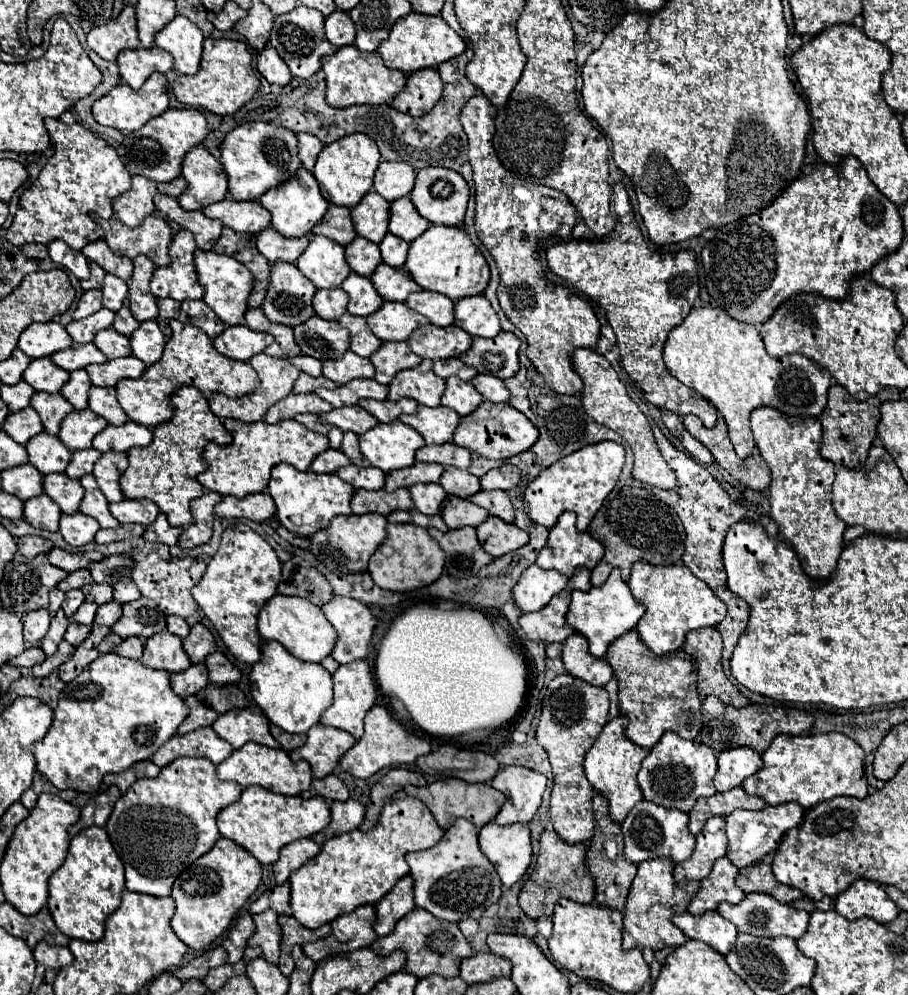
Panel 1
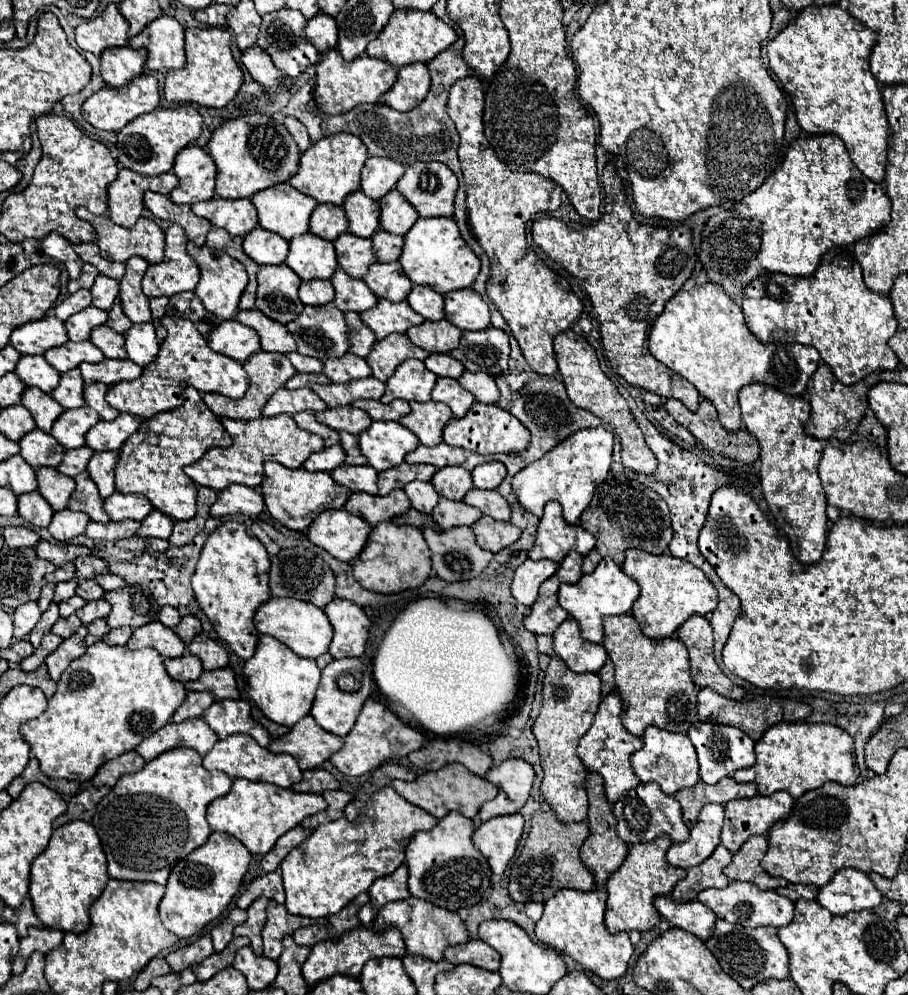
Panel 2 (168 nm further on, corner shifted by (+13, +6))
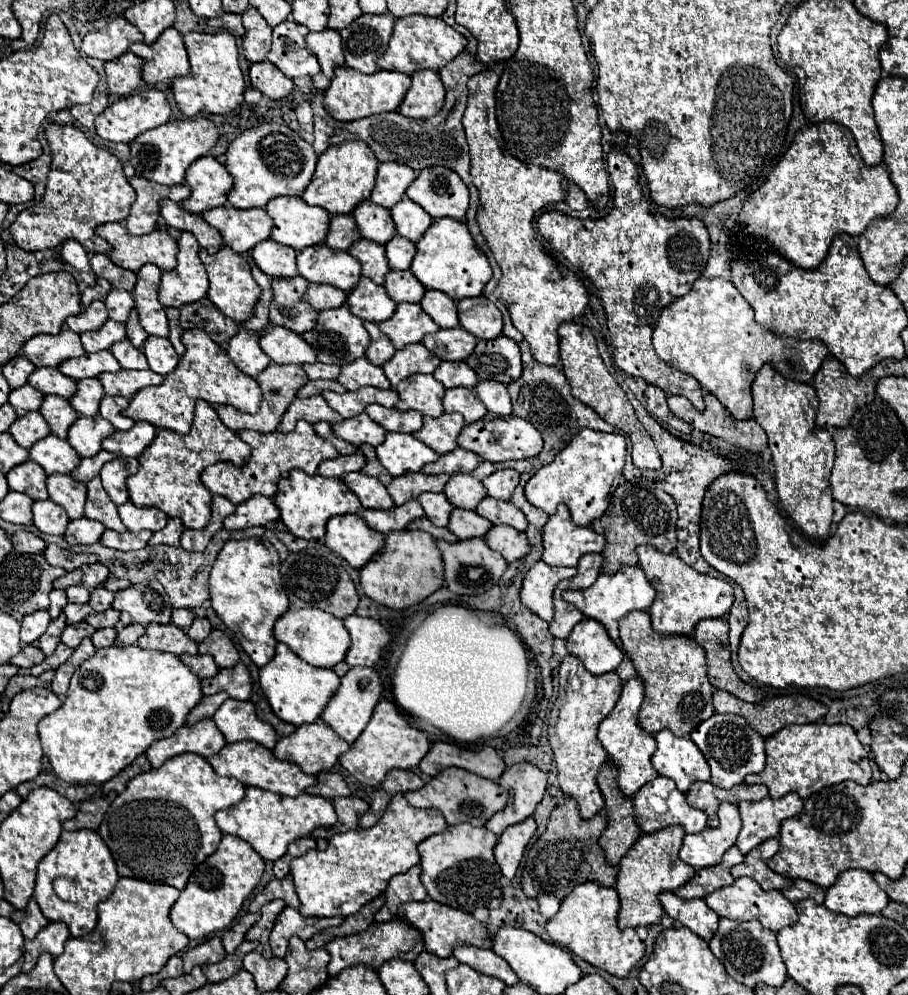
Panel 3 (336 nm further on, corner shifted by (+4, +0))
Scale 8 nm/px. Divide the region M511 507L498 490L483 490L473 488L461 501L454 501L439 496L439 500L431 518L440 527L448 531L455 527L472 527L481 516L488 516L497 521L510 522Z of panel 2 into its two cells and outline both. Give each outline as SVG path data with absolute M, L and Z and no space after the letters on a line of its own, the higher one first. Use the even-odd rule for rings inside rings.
M473 488L462 501L467 505L480 509L483 516L497 519L497 521L510 522L511 520L511 507L498 490Z
M439 496L438 503L431 514L431 518L443 531L462 526L470 528L481 519L481 516L483 513L477 507L467 505L462 500L454 501L443 496Z

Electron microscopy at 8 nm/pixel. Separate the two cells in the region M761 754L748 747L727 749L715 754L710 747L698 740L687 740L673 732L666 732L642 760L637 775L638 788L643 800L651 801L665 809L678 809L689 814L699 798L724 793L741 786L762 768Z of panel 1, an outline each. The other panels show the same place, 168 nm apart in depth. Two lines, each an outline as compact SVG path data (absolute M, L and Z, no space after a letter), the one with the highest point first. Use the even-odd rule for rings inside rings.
M666 732L642 760L637 775L638 788L643 800L689 814L699 798L710 797L717 792L713 783L717 769L717 754L710 747L696 739L687 740L676 733Z
M748 747L721 751L717 753L717 762L718 769L713 783L720 793L741 786L744 780L754 775L763 765L761 754Z

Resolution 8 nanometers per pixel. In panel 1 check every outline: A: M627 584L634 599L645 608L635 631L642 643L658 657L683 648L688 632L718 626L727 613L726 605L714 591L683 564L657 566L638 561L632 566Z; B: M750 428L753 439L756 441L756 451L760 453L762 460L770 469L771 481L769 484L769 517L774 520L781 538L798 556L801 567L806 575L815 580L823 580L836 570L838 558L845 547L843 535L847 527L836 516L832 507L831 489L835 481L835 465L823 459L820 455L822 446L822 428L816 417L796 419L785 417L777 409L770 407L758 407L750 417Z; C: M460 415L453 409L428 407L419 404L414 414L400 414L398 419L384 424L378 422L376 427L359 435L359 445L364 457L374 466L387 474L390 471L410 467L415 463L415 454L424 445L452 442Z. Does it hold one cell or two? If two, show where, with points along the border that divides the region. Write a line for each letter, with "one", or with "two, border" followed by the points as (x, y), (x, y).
A: one
B: one
C: two, border (397, 419), (409, 424), (427, 443)

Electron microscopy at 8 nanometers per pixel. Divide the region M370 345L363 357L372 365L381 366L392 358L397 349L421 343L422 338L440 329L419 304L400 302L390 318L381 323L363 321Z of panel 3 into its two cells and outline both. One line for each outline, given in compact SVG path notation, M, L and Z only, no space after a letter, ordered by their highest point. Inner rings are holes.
M406 302L398 303L392 316L377 325L396 349L421 343L425 335L440 329L419 304Z
M363 321L363 325L370 337L370 345L367 347L363 357L366 357L372 365L384 365L388 359L392 358L397 349L393 348L389 337L382 333L377 323Z

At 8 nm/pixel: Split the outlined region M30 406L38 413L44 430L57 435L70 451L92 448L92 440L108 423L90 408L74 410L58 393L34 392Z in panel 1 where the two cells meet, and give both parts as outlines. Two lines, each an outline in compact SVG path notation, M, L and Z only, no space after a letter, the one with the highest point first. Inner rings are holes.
M34 392L30 406L38 413L44 430L50 435L59 435L60 426L74 407L58 393Z
M90 408L74 410L62 421L57 437L70 451L92 448L92 440L108 423Z

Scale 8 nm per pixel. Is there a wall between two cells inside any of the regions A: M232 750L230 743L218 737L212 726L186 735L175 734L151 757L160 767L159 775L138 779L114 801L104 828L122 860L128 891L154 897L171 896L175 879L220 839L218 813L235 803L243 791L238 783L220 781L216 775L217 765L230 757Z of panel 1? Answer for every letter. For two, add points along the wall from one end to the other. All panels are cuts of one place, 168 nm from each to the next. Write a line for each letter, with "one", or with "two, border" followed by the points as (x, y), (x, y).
A: two, border (216, 765), (209, 758), (203, 756), (185, 755), (178, 756), (160, 768)

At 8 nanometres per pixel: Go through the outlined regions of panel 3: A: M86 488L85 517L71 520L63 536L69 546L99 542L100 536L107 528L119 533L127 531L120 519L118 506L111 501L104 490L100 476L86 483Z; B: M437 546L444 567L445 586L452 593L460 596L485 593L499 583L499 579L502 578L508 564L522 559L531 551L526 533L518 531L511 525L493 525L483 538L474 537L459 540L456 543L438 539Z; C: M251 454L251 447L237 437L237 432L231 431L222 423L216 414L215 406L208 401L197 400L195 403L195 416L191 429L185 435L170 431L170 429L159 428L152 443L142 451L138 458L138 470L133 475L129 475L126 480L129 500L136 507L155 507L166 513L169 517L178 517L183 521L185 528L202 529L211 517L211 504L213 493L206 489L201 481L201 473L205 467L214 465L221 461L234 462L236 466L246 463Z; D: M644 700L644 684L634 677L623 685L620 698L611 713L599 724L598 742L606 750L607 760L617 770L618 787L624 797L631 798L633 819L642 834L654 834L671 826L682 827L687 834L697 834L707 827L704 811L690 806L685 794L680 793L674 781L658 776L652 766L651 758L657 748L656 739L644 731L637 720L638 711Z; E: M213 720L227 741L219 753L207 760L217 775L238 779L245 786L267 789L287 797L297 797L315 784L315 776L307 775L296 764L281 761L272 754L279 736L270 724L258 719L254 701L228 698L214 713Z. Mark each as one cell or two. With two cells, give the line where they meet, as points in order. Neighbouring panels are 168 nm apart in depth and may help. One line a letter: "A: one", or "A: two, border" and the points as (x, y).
A: two, border (85, 516), (97, 520), (106, 528)
B: two, border (483, 538), (491, 548), (509, 563)
C: one
D: two, border (657, 776), (638, 790), (631, 798)
E: two, border (227, 744), (238, 740), (250, 739), (271, 750)

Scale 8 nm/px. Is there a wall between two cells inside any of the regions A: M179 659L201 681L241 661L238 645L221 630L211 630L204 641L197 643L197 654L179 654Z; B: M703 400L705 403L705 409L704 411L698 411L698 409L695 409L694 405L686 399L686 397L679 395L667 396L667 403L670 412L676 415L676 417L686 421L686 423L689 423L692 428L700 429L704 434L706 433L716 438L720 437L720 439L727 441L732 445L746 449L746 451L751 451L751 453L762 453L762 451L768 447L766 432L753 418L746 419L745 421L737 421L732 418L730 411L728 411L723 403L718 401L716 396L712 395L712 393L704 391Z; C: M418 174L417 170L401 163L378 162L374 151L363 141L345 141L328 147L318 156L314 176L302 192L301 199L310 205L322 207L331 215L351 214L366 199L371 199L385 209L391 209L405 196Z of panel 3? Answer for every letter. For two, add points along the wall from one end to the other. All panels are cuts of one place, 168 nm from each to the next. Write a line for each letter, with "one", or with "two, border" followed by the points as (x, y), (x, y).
A: two, border (197, 654), (208, 654), (219, 669)
B: one
C: two, border (379, 162), (374, 186), (370, 194), (371, 198)

